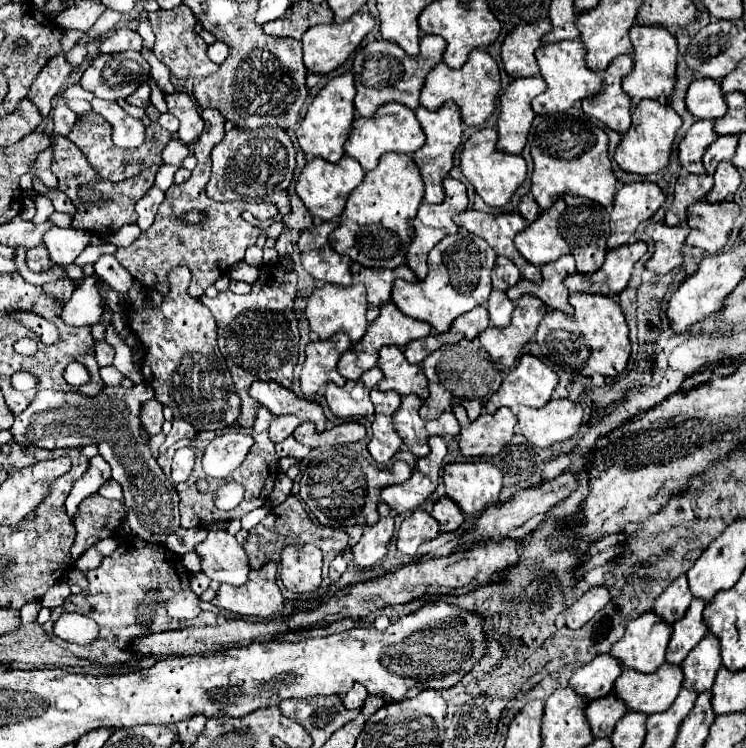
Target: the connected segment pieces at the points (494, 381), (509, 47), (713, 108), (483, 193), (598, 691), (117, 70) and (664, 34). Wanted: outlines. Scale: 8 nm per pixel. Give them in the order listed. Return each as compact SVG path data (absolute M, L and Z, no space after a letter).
M458 341L456 345L438 349L424 359L422 369L430 381L430 397L420 407L420 417L438 419L452 405L462 405L468 411L468 417L474 421L484 411L486 401L496 393L502 383L502 373L498 365L488 357L478 341Z
M518 25L514 31L510 31L502 45L502 61L504 71L512 77L536 77L540 75L536 65L536 49L542 45L540 33L530 25Z
M696 79L688 87L686 95L688 111L698 119L718 119L726 113L728 105L720 87L720 81Z
M480 129L472 133L472 137L462 147L460 169L464 177L474 185L476 193L484 199L486 205L504 207L512 199L514 191L524 183L528 169L522 155L510 155L510 153L498 151L496 141L498 141L498 135L494 129Z
M604 653L594 657L588 665L578 667L570 679L570 687L586 701L592 701L598 697L606 697L612 691L614 681L620 677L620 673L620 661L616 661L616 657L612 657L610 653Z
M124 51L124 53L116 53L116 55L100 53L88 65L88 69L82 73L80 87L94 93L100 99L118 101L118 99L126 99L128 95L132 95L138 89L138 85L144 83L148 77L150 77L150 65L138 51Z
M632 27L630 39L634 45L634 69L622 81L622 89L634 99L666 99L674 93L678 43L674 35L664 27Z

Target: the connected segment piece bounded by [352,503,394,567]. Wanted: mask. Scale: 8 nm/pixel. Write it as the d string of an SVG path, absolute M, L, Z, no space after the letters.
M378 505L380 521L372 527L366 527L362 539L352 547L354 563L358 567L370 567L376 561L380 561L386 555L386 545L394 535L394 517L388 509L388 505Z

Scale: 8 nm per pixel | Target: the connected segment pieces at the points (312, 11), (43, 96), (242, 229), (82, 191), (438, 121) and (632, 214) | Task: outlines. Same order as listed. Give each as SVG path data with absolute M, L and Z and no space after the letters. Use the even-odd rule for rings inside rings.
M300 1L300 3L290 5L290 9L284 13L284 17L264 23L262 29L268 35L300 39L306 29L310 29L318 23L332 23L332 21L334 21L334 13L326 1L322 1L318 5L310 3L310 1Z
M58 53L46 63L46 67L34 79L28 97L30 101L34 101L36 107L40 107L40 113L44 117L48 117L48 113L52 111L52 99L66 87L66 79L74 69L76 67L66 61L64 53Z
M202 109L200 115L206 121L206 129L194 145L194 157L198 159L198 165L192 171L192 177L182 185L172 185L166 191L166 199L158 207L158 215L152 227L142 231L140 237L132 245L118 247L116 251L116 259L132 273L134 279L138 279L142 285L152 285L158 281L160 293L164 293L164 279L168 271L176 265L186 265L192 269L190 295L202 297L204 291L220 275L224 275L234 263L244 259L246 247L254 245L260 233L276 239L282 231L282 223L274 223L268 229L260 229L260 227L246 223L240 215L242 213L240 201L218 203L206 195L204 185L208 183L208 177L210 177L210 151L224 137L224 117L218 109ZM188 211L202 211L206 219L200 221L200 225L182 225L180 217Z
M50 133L48 137L52 147L52 173L58 177L58 189L66 193L72 199L72 203L78 207L78 215L72 217L74 229L86 229L108 237L116 233L122 225L136 221L134 203L152 187L158 165L144 169L142 173L138 173L128 181L120 181L120 183L100 181L100 177L96 177L96 171L88 165L86 157L80 153L80 149L74 143L70 143L60 133Z
M446 101L438 111L428 111L426 107L416 109L416 117L426 133L426 143L422 149L418 149L412 157L422 173L422 179L426 183L426 203L442 203L444 201L444 189L442 189L442 179L450 173L454 165L454 153L462 143L462 119L460 119L460 109L452 101Z
M638 181L622 185L614 199L614 211L610 213L610 237L608 249L616 249L628 243L636 231L636 227L650 219L662 205L664 193L656 183Z

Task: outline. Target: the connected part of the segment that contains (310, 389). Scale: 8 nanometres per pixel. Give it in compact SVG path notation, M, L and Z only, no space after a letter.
M336 333L326 341L308 343L306 347L306 361L300 375L302 381L302 395L312 397L318 393L320 387L326 383L344 385L346 379L336 371L336 363L344 351L350 349L350 339L344 333Z

